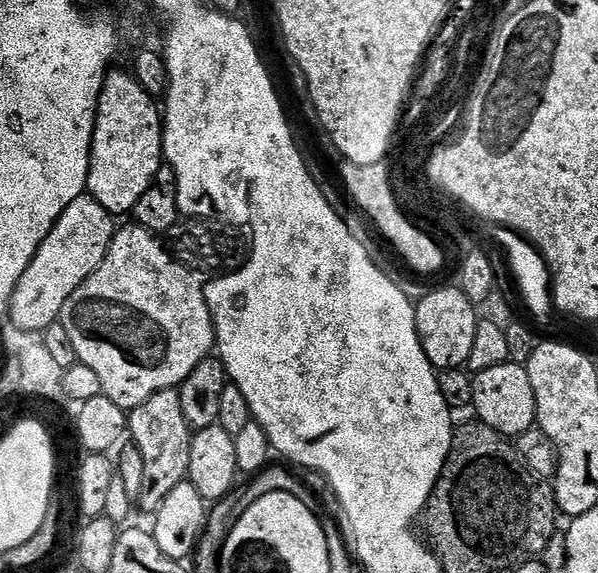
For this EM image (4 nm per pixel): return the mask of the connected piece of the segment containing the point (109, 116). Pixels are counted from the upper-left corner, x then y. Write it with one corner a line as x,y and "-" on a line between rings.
120,71
111,76
107,80
103,96
100,101
100,106
98,108
98,114
96,117
96,135
92,139
92,171
88,175
88,185
87,190
90,192
92,198
97,199
98,202
104,206
104,208
109,211
114,217
121,217
127,213
135,212
136,206
144,194
154,186
154,184
161,178
160,166
163,168
165,166
166,160
164,158
164,117
162,114
161,104
156,104
154,100
153,92
148,91
144,88
140,80
136,78
135,74
129,73
128,75
124,71

